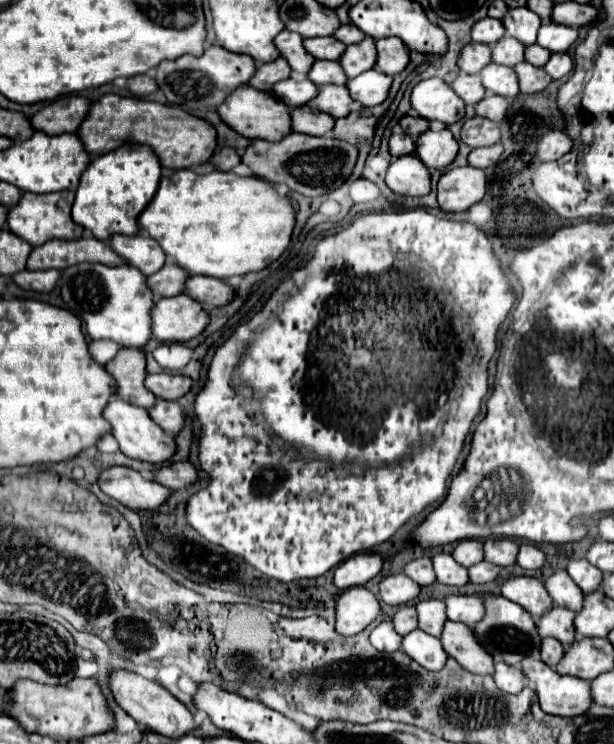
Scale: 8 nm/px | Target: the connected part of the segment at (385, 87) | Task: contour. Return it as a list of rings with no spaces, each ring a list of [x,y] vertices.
[[[368,70],[368,72],[348,80],[346,86],[348,86],[352,98],[356,102],[360,102],[362,106],[378,106],[388,98],[392,80],[394,78],[388,74],[382,74],[378,70]]]

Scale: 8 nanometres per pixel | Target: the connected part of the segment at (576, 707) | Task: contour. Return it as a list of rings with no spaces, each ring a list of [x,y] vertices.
[[[524,658],[522,672],[538,692],[540,708],[554,716],[580,716],[592,706],[590,682],[562,676],[538,658]]]

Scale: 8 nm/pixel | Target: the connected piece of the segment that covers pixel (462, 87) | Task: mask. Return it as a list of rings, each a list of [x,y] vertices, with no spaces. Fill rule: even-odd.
[[[460,74],[452,84],[454,92],[468,104],[468,106],[474,106],[476,102],[480,102],[484,96],[486,96],[486,88],[482,88],[482,82],[480,82],[480,76],[474,74],[474,76],[468,76],[468,74]]]

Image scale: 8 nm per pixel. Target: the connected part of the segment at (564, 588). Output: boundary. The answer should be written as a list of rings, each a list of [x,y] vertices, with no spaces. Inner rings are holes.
[[[558,570],[544,584],[556,606],[570,608],[574,612],[580,612],[580,606],[584,606],[584,592],[580,592],[580,588],[572,584],[572,578],[566,570]]]

